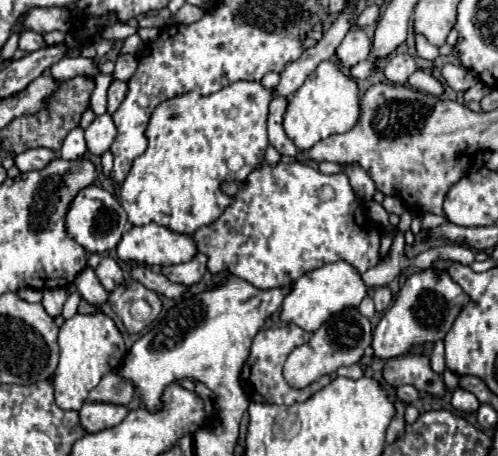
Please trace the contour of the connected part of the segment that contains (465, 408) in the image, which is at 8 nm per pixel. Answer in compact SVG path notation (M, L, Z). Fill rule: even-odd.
M456 389L452 395L452 407L460 413L474 413L480 407L480 403L478 403L476 395L472 395L470 391Z

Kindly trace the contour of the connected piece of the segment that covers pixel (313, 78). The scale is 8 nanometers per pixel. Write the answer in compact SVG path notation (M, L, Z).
M322 61L316 71L304 81L304 85L288 97L288 109L284 115L284 131L292 139L298 149L310 149L318 141L350 131L360 117L360 101L358 101L356 83L346 77L336 63Z

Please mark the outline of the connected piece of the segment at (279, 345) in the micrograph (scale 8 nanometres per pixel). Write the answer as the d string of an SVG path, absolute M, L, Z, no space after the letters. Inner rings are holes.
M284 325L278 329L262 329L256 333L256 337L252 339L252 347L250 347L250 357L244 365L244 373L242 373L242 387L248 393L250 401L260 401L260 403L276 403L276 405L292 405L298 401L306 401L312 393L316 393L316 389L322 389L324 385L328 385L331 379L328 375L324 375L314 381L308 387L296 389L290 387L282 375L282 367L290 355L292 349L304 345L304 341L308 341L310 335L296 327L296 325Z

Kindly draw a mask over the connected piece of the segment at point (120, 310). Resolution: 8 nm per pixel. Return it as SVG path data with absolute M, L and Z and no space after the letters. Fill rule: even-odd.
M126 279L122 285L118 285L110 293L106 303L92 305L92 303L80 299L78 313L92 315L98 311L112 317L115 322L122 323L126 332L140 333L160 315L162 301L160 301L159 295L152 293L150 289L144 289L144 285L140 285L136 279ZM136 300L144 300L151 307L151 312L142 320L135 318L131 313L132 303Z

